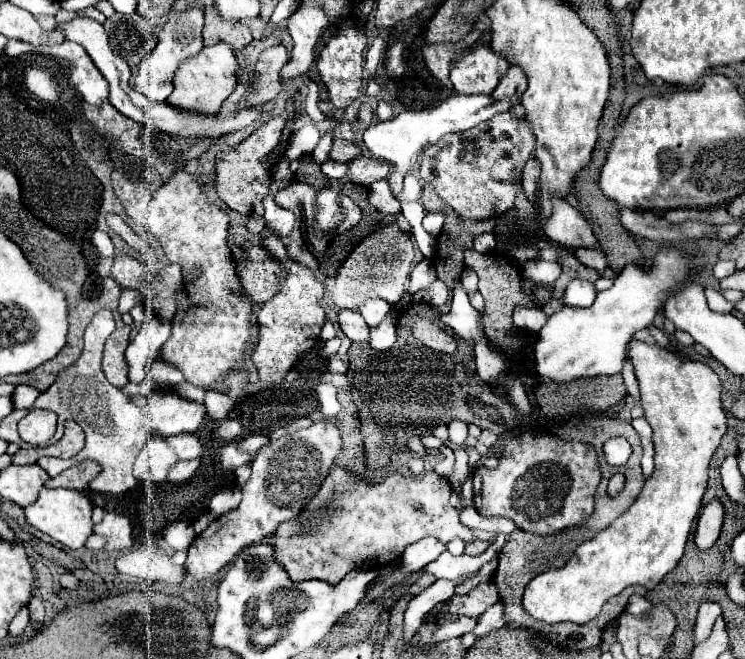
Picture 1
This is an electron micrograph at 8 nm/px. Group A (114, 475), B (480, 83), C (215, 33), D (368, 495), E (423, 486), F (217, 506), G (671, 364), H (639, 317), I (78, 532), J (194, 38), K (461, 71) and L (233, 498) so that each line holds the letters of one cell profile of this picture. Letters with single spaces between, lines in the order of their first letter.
A
B K
C
D E
F L
G
H
I
J

